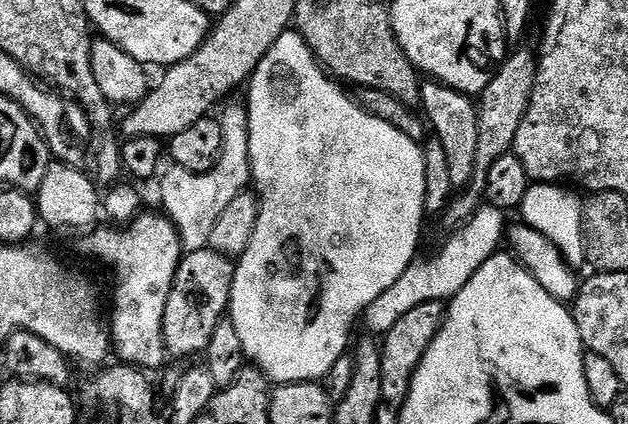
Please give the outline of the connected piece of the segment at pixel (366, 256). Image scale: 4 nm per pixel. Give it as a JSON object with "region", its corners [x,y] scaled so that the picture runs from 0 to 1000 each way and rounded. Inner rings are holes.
{"region":[[[463,66],[452,73],[422,123],[420,137],[408,151],[408,165],[400,175],[392,205],[396,387],[403,448],[412,472],[412,507],[409,538],[403,538],[403,557],[396,566],[396,585],[390,585],[390,594],[377,613],[365,752],[374,767],[389,847],[432,906],[459,910],[468,901],[508,901],[519,894],[524,868],[530,868],[530,858],[537,858],[537,849],[554,833],[562,807],[559,776],[565,759],[568,769],[568,755],[576,752],[588,717],[594,717],[594,708],[600,708],[600,698],[607,698],[613,679],[626,679],[626,670],[632,670],[645,632],[651,632],[669,597],[667,559],[674,552],[674,514],[677,517],[680,377],[675,347],[645,321],[645,311],[639,311],[626,292],[607,283],[589,257],[576,259],[545,210],[551,212],[503,146],[502,125],[492,113],[489,97]]]}

